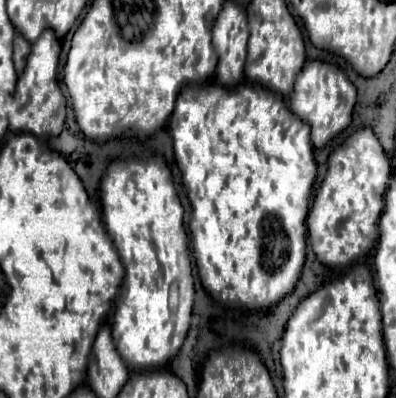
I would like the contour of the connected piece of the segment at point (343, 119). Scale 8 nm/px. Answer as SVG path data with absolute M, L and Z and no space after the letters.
M306 62L302 72L296 78L294 92L290 94L290 110L302 118L310 126L310 138L314 148L324 148L336 138L340 132L344 132L352 120L352 108L356 102L356 88L352 82L344 76L342 70L336 66L330 66L326 62Z

